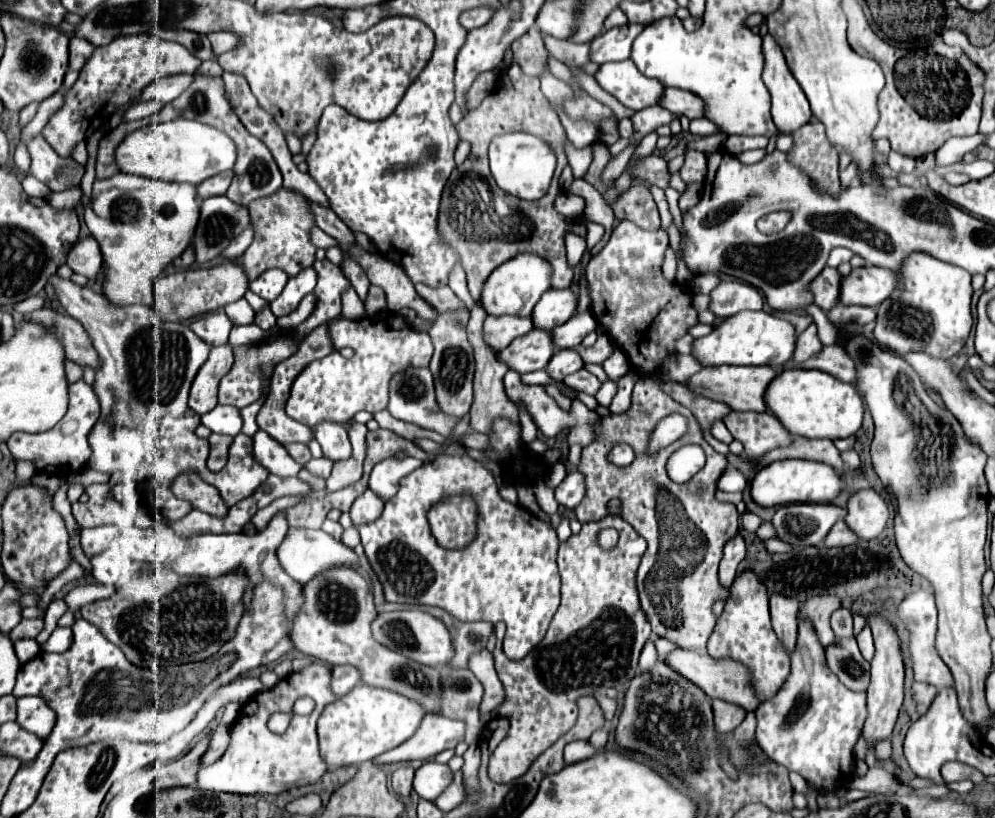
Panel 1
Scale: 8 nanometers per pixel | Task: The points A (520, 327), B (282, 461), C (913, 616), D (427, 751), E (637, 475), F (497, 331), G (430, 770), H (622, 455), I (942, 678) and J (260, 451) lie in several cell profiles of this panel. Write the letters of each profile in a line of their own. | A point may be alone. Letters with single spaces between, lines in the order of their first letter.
A F
B J
C I
D
E
G
H

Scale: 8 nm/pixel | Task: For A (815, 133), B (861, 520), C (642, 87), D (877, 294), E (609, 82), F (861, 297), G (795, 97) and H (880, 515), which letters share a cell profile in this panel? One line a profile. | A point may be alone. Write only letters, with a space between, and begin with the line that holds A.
A
B H
C E
D F
G

